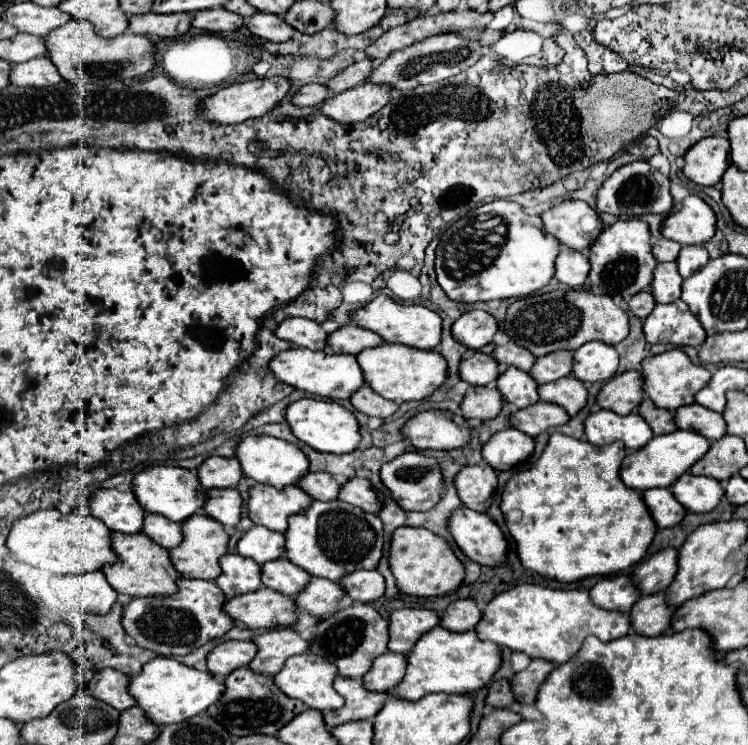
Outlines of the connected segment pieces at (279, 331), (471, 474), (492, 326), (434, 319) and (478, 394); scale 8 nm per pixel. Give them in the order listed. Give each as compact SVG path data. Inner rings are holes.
M286 318L276 328L276 336L308 350L324 350L328 344L328 332L318 322L306 318Z
M478 464L478 466L466 466L460 470L456 476L456 490L460 494L460 500L464 502L466 508L486 512L492 496L496 492L498 478L496 472L488 464Z
M470 310L464 312L454 322L452 336L470 350L480 350L482 346L492 342L496 330L498 330L498 322L492 314L484 310Z
M378 294L372 302L366 304L366 308L352 312L352 320L362 328L368 328L368 330L380 334L384 338L384 342L398 342L398 344L406 344L406 346L414 346L414 348L422 348L422 350L432 350L442 340L442 318L436 312L432 312L424 306L396 304L394 300L390 300L384 294Z
M472 386L468 394L464 396L460 410L464 418L480 418L480 420L492 420L502 410L502 394L498 388L484 388L484 386Z

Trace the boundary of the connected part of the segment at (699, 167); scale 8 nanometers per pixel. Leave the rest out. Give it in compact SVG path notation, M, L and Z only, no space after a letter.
M718 136L702 138L684 158L686 166L682 172L688 180L700 186L716 186L722 180L724 170L730 166L730 142Z

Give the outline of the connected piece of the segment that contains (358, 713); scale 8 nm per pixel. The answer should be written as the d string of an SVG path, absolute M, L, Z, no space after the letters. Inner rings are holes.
M336 676L334 690L346 700L342 708L338 710L326 710L324 722L328 728L334 728L338 724L350 722L350 720L364 720L378 714L380 706L388 698L388 694L372 694L370 690L364 690L360 680L352 678L340 678Z

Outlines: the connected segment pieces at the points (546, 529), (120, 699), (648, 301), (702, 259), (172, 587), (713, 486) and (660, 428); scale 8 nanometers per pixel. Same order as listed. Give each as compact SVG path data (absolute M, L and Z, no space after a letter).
M554 432L536 464L508 480L500 510L522 510L522 520L508 522L508 530L524 568L560 582L576 582L588 576L618 574L646 554L656 522L642 494L620 480L624 456L622 442L594 446Z
M114 668L98 670L92 680L84 684L84 688L90 696L116 710L126 710L136 704L136 700L128 694L128 678Z
M642 290L640 294L634 294L634 296L630 298L628 306L630 306L630 310L632 310L638 318L644 320L644 318L654 310L656 300L654 300L654 296L652 296L650 290Z
M682 246L680 258L676 262L680 274L688 278L708 262L708 250L704 246Z
M112 532L112 548L118 554L118 562L112 566L104 566L102 572L106 574L110 586L122 594L128 594L132 598L144 598L144 596L170 596L178 592L176 580L180 574L174 570L168 550L164 550L160 544L152 542L144 532L140 534L122 534Z
M692 472L682 474L674 486L672 492L676 500L686 506L692 512L712 512L722 496L724 496L724 486L716 478L708 476L694 476Z
M644 398L644 402L640 404L640 416L652 426L654 434L668 434L678 428L674 422L674 412L654 406L650 398Z

